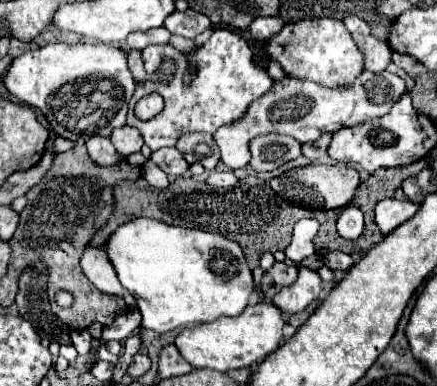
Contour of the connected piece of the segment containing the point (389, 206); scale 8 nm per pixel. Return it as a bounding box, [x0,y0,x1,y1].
[375,198,419,236]

